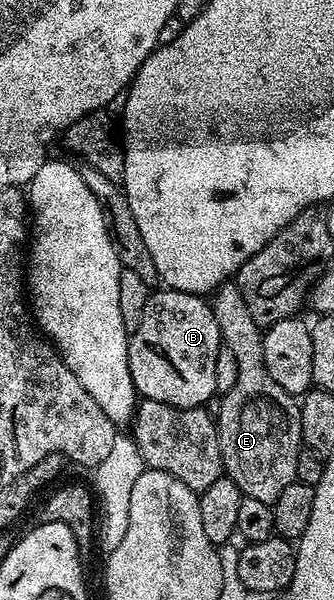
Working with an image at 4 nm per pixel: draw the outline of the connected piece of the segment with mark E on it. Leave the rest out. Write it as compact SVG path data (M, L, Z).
M234 282L220 285L213 293L212 303L216 322L222 331L223 345L228 350L232 350L232 355L236 358L236 383L233 384L232 390L221 393L217 401L219 404L218 412L216 411L216 423L222 466L225 475L230 476L232 482L236 482L243 496L256 498L256 502L264 502L273 506L276 498L280 498L281 492L291 482L298 479L296 462L304 447L300 430L302 410L295 397L288 395L280 386L276 386L272 374L268 374L268 366L264 366L264 342L262 341L264 329L253 320L252 313L248 310L248 302L244 302L241 287Z

